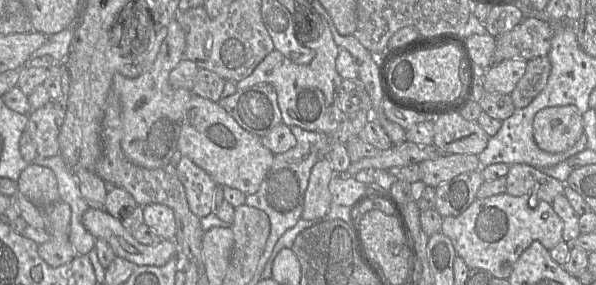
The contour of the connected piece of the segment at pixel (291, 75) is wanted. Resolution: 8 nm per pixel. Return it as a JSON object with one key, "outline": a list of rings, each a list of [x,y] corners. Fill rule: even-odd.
{"outline":[[[295,19],[295,36],[306,48],[315,51],[315,57],[309,64],[296,64],[276,49],[269,53],[254,71],[236,83],[237,90],[257,84],[270,84],[277,94],[282,123],[287,126],[298,126],[307,131],[318,131],[325,134],[334,132],[346,118],[339,106],[342,78],[336,70],[336,59],[340,48],[335,43],[328,24],[323,20],[323,30],[310,22],[308,35],[301,34]]]}

